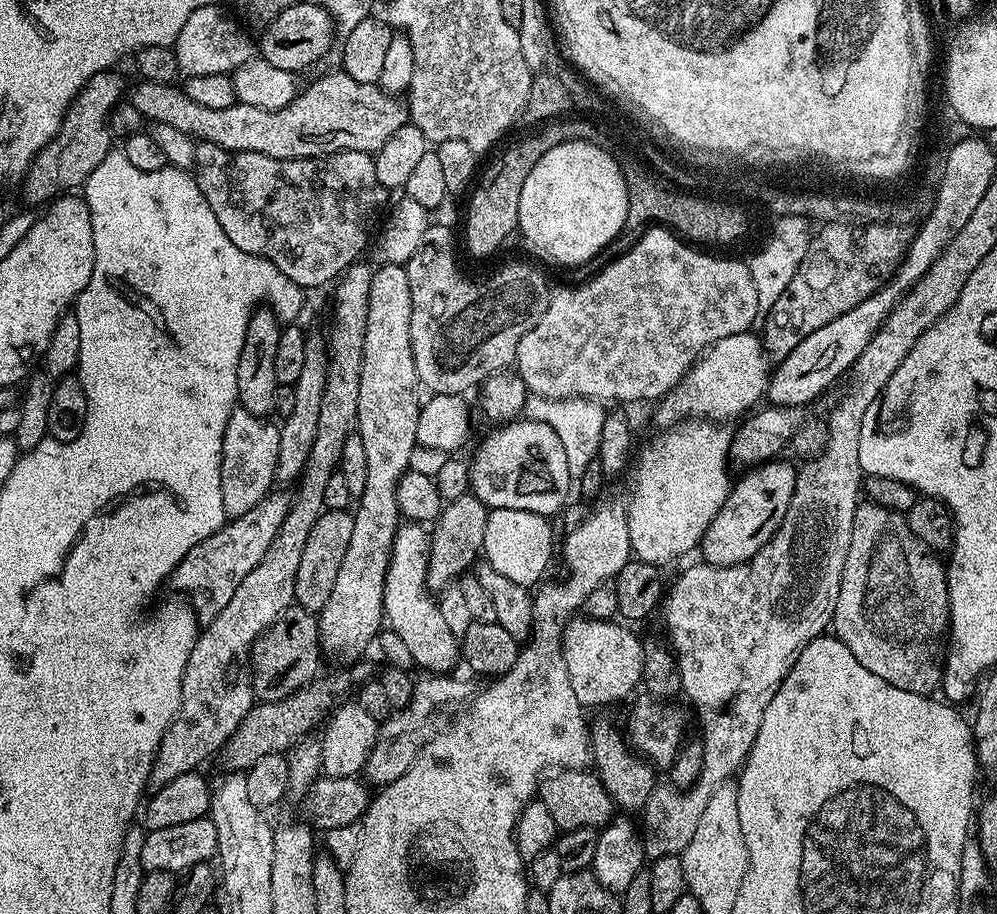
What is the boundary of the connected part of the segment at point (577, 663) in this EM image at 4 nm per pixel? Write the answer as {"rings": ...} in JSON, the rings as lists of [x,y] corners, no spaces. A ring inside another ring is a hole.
{"rings":[[[574,618],[564,625],[566,674],[570,674],[570,686],[574,686],[574,694],[578,694],[578,702],[585,709],[592,710],[599,704],[616,704],[624,699],[627,701],[641,687],[644,644],[630,629],[623,628],[628,626],[616,622],[612,618]]]}

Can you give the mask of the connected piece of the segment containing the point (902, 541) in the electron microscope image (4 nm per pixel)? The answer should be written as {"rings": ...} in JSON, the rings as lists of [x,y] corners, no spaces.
{"rings":[[[861,503],[856,510],[850,550],[846,554],[846,566],[842,566],[842,582],[831,623],[834,635],[870,674],[878,674],[878,678],[890,682],[890,686],[898,686],[898,690],[910,690],[910,694],[923,696],[932,696],[935,688],[937,691],[941,687],[946,645],[950,640],[948,573],[945,565],[935,559],[939,560],[914,538],[905,513],[876,503]]]}

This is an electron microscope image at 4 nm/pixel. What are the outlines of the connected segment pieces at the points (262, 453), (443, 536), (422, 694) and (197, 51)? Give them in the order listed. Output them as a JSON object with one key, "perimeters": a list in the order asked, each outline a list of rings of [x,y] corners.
{"perimeters":[[[[239,406],[232,409],[222,438],[222,506],[225,517],[241,516],[246,510],[254,510],[260,499],[273,491],[280,429],[272,422]]],[[[471,491],[447,501],[441,507],[440,517],[431,525],[428,545],[428,587],[433,593],[439,594],[443,588],[449,588],[477,563],[484,551],[483,538],[489,511]]],[[[424,674],[421,677],[421,680],[415,681],[412,697],[406,707],[393,711],[392,715],[380,724],[376,745],[374,750],[370,750],[370,758],[364,763],[362,773],[363,779],[369,785],[383,786],[402,778],[402,774],[406,774],[406,770],[410,770],[410,766],[418,758],[422,745],[429,739],[433,731],[432,723],[435,722],[440,708],[447,704],[460,704],[464,699],[467,701],[474,692],[474,688],[466,681],[455,680],[455,675],[452,674]]],[[[215,3],[202,6],[191,12],[185,20],[181,20],[180,27],[176,29],[174,51],[180,72],[185,77],[194,74],[232,74],[254,59],[253,37],[251,40],[247,36],[249,33],[233,20]]]]}

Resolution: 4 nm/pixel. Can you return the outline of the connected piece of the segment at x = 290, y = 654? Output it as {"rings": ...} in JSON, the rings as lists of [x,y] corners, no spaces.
{"rings":[[[293,606],[284,611],[282,622],[263,632],[250,653],[250,675],[253,693],[261,701],[284,700],[307,686],[321,671],[320,622],[305,608]]]}

